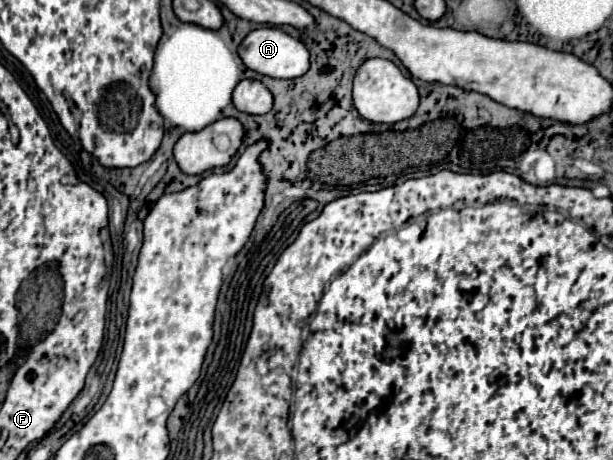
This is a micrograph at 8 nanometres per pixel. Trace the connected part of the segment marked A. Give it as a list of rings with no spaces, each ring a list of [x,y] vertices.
[[[261,27],[261,29],[251,31],[239,45],[239,55],[249,69],[261,75],[275,77],[275,79],[295,79],[295,77],[305,75],[309,69],[307,47],[299,39],[293,39],[291,35],[287,35],[285,31],[277,27]]]

